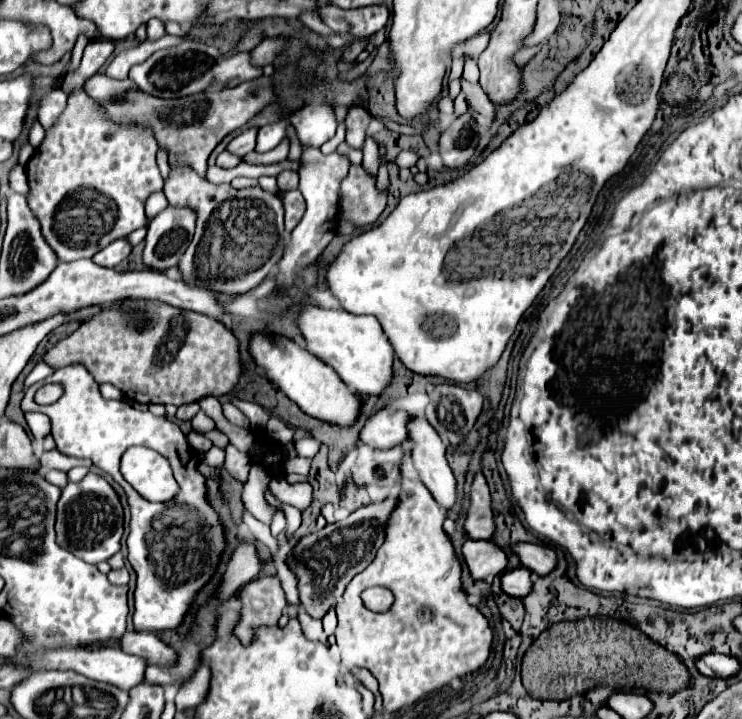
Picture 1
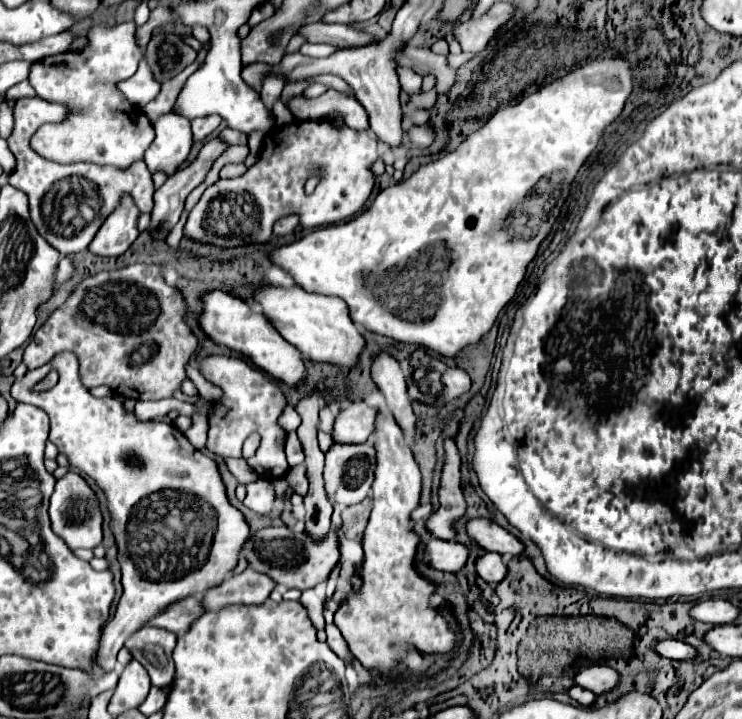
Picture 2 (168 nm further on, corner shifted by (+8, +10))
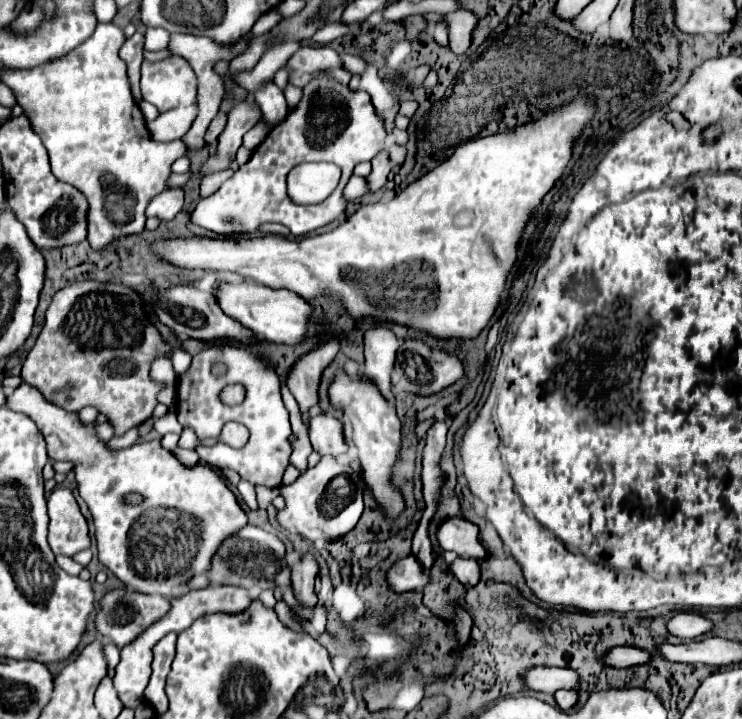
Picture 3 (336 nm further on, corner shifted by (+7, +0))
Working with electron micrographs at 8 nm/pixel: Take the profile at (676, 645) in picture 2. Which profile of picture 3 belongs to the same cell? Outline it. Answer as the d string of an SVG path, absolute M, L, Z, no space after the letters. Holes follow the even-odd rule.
M620 646L620 648L612 648L606 656L604 662L612 664L616 668L630 668L630 666L640 666L640 664L648 664L652 660L652 654L642 650L642 648L632 648L632 646Z

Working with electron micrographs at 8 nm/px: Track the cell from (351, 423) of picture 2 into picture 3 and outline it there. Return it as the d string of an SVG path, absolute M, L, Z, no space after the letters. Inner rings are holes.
M328 414L310 418L310 442L320 456L340 456L348 452L348 442L344 440L344 424Z

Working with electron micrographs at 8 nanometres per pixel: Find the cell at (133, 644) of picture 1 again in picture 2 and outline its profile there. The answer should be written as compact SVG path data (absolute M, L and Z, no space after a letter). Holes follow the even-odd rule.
M139 628L129 640L127 648L137 658L151 676L151 684L157 688L167 688L173 680L175 664L171 652L175 648L177 636L163 628Z

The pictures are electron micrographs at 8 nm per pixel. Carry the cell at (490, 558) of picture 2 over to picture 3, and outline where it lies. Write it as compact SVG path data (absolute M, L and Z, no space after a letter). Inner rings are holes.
M454 558L450 564L450 570L464 586L474 586L480 582L480 564L476 560Z

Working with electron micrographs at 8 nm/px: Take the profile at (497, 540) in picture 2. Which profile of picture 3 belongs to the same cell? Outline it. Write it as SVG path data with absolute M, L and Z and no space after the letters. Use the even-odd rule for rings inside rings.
M450 518L438 528L438 542L442 550L456 552L460 558L486 560L488 550L480 542L480 530L476 524L464 518Z

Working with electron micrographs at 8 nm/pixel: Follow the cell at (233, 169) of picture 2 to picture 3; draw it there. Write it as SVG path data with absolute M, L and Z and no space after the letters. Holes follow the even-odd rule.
M222 170L222 172L218 172L218 174L206 176L206 178L204 178L204 182L200 184L200 196L202 196L202 198L206 198L206 196L214 194L214 192L222 186L222 182L226 182L232 174L234 174L232 170Z

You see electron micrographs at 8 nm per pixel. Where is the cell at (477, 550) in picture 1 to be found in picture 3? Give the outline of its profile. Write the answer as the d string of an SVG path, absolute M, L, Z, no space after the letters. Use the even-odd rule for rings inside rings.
M408 556L404 560L398 560L390 568L388 584L396 592L408 592L408 590L424 588L426 584L430 584L430 572L414 556Z

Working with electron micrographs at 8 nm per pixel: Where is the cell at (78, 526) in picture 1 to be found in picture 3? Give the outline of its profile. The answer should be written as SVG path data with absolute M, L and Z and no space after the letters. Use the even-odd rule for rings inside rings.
M58 486L52 490L48 498L48 516L50 516L48 544L54 554L74 556L90 548L88 522L82 516L80 506L72 496L70 488Z

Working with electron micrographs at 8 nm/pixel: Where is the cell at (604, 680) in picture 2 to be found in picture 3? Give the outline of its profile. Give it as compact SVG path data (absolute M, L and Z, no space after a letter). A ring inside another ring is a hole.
M530 668L526 672L526 684L530 690L554 694L556 690L574 690L582 688L582 678L578 672L568 668Z

